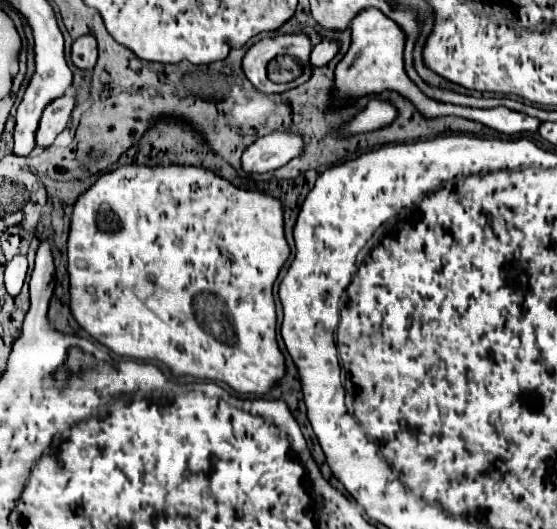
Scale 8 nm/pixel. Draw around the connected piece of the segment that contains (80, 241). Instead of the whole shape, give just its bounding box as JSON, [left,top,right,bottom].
[69,164,289,396]

